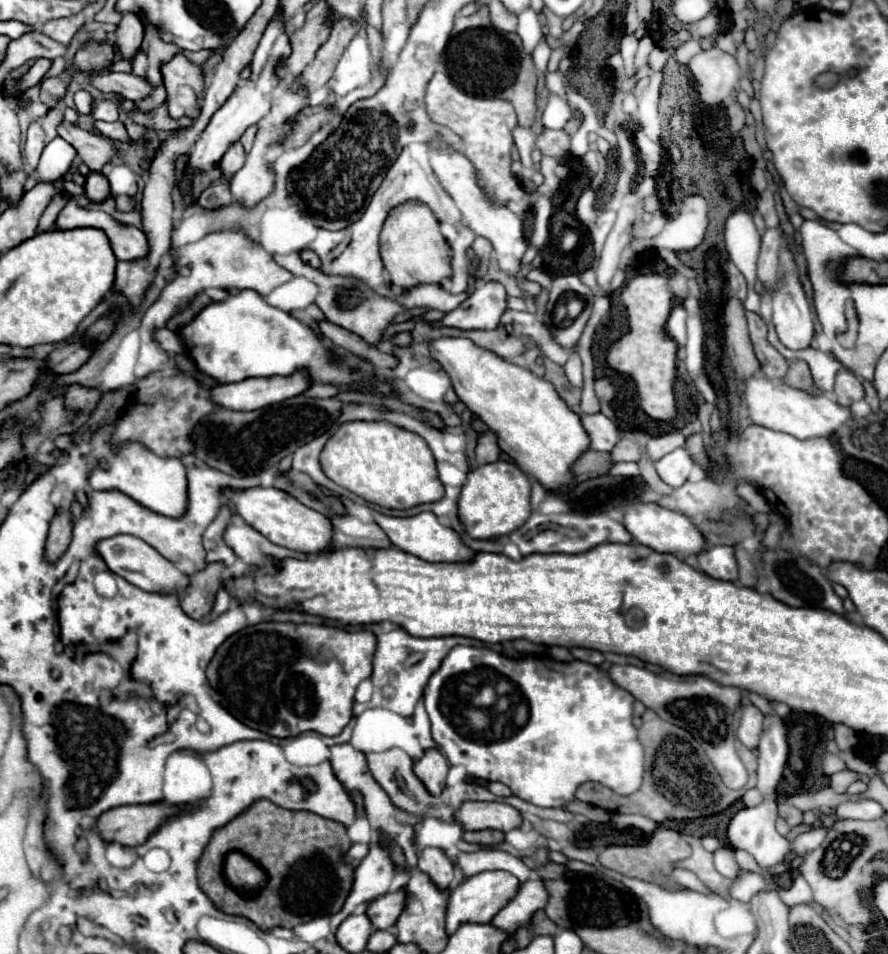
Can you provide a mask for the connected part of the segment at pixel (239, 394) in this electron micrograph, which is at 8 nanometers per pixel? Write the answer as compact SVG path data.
M290 374L290 378L246 378L212 388L212 400L230 410L258 410L304 394L310 384L302 374Z

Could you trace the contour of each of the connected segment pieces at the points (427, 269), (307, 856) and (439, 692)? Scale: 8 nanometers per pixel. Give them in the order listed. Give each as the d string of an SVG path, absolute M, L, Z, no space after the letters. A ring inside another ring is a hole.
M406 202L390 210L380 232L380 256L392 284L404 290L418 284L440 284L452 274L450 248L440 234L440 224L426 204Z
M260 800L236 816L230 824L214 832L198 862L198 880L200 888L208 894L218 910L246 916L262 930L270 930L274 926L294 928L296 924L310 922L316 916L332 916L340 912L352 888L338 886L352 886L354 878L354 866L346 860L346 852L352 846L346 834L346 826L312 812L298 814L304 814L304 822L298 822L298 816L294 818L294 810L284 810L268 800ZM284 824L288 830L284 830ZM294 828L296 834L290 832ZM252 848L254 862L262 866L268 880L254 894L242 894L226 882L222 874L224 860L228 852L242 852L252 856Z
M454 646L454 650L450 650L450 654L442 660L442 666L430 676L424 690L424 704L432 722L432 738L452 766L464 766L472 778L502 782L514 796L544 808L568 806L574 800L576 788L584 782L600 782L622 796L634 794L640 788L644 774L644 752L638 740L638 730L632 724L634 702L636 700L628 690L614 684L608 672L602 668L598 670L594 664L582 660L558 662L548 656L526 656L522 660L512 660L490 648L476 646ZM490 672L498 672L524 692L528 700L526 722L510 722L512 718L496 718L490 714L486 716L480 708L470 704L480 688L488 684Z

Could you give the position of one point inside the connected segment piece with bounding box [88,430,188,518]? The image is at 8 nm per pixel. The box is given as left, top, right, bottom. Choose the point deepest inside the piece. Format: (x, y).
(159, 484)

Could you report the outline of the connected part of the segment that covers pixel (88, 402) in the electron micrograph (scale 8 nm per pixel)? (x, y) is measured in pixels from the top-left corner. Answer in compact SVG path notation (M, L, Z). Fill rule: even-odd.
M70 386L66 392L66 406L74 408L78 412L92 412L98 400L100 400L100 392L90 390L90 388Z

